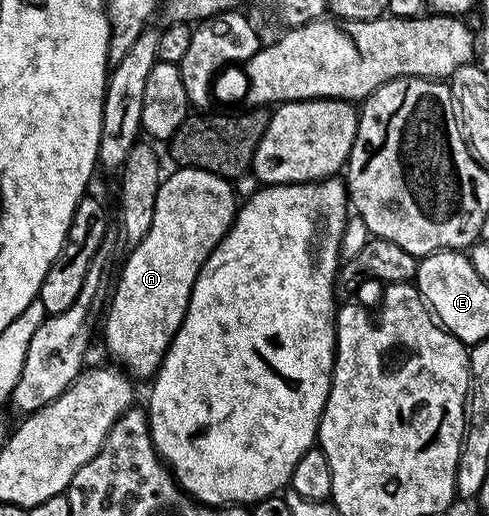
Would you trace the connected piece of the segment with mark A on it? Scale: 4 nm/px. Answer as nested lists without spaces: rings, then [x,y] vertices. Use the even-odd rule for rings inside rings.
[[[176,168],[173,171],[169,178],[167,175],[161,181],[158,200],[154,200],[154,224],[150,224],[150,232],[146,232],[144,239],[131,247],[132,255],[125,260],[124,267],[120,270],[120,279],[117,282],[115,279],[114,289],[102,318],[104,342],[108,345],[109,352],[136,380],[151,379],[159,372],[162,360],[186,316],[200,270],[214,248],[218,248],[218,244],[228,235],[238,209],[236,191],[229,179],[219,178],[205,170]]]

